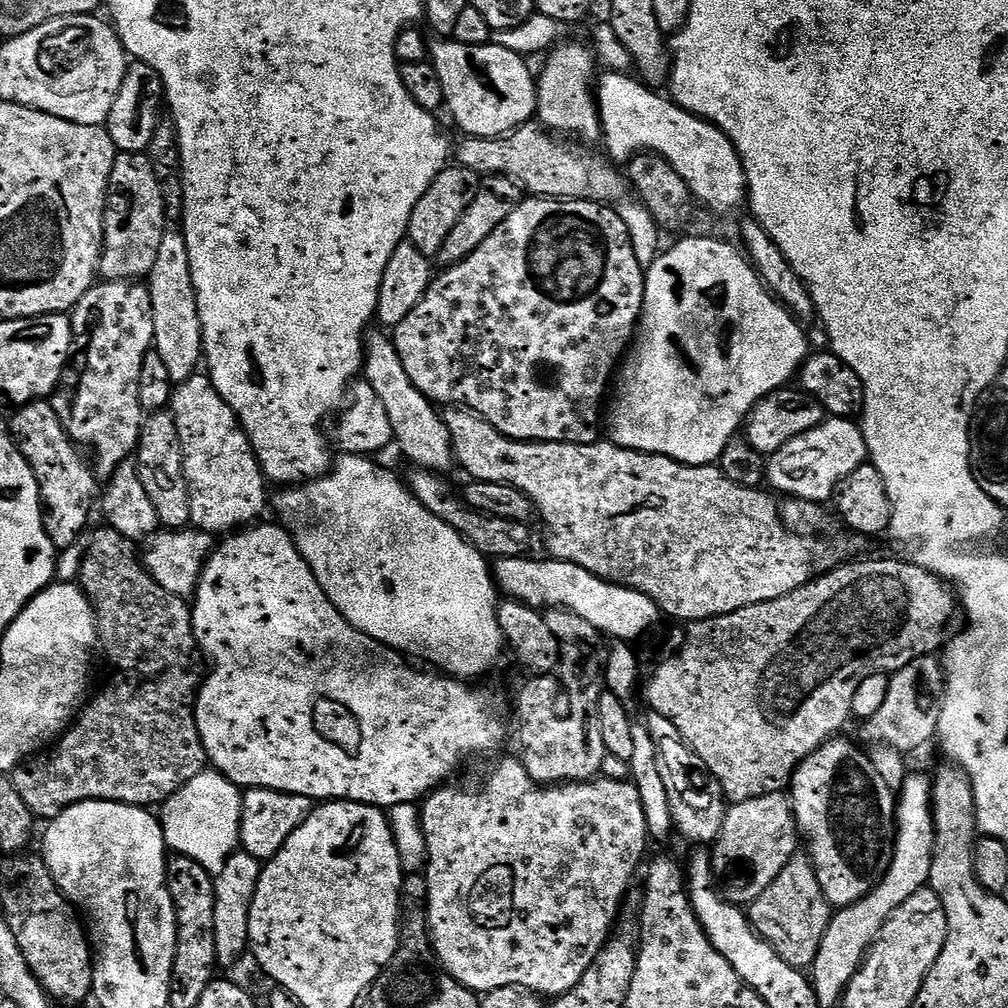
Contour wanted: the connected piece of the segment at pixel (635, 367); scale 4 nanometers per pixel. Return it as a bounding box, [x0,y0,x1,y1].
[606,236,810,465]

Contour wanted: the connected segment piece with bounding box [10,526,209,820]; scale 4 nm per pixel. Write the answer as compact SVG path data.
M101 526L88 540L88 549L85 551L84 560L81 562L78 586L84 591L84 595L92 603L92 608L96 612L96 631L99 647L101 649L104 647L109 662L118 671L128 672L128 677L125 680L114 681L112 688L106 689L101 696L96 696L93 700L91 697L83 711L75 717L71 727L55 741L51 750L45 751L39 758L29 758L23 764L19 764L18 767L12 769L10 773L12 784L17 788L18 794L22 796L22 802L26 803L33 817L37 819L56 819L70 806L81 804L87 800L109 800L119 804L133 804L135 800L139 800L142 806L152 806L155 800L157 802L168 800L179 788L186 786L186 782L190 782L190 778L198 778L198 774L205 771L206 765L209 763L208 755L202 746L202 738L198 734L198 726L196 725L196 697L202 683L202 672L200 676L199 670L196 669L198 649L194 638L194 630L192 629L192 610L189 601L185 597L170 594L170 590L162 590L162 586L158 586L158 582L154 582L154 578L144 567L138 552L135 552L132 548L135 548L133 541L128 540L125 536L118 534L113 528L107 526Z

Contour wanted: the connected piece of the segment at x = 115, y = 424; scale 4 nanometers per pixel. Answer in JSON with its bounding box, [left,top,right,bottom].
[63,280,154,477]

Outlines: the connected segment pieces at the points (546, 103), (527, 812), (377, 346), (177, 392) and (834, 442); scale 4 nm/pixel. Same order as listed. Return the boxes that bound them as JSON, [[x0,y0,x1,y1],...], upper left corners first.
[[535,42,601,142],[420,756,650,998],[362,332,454,474],[170,372,268,536],[766,418,868,505]]

